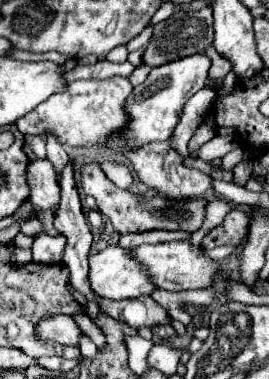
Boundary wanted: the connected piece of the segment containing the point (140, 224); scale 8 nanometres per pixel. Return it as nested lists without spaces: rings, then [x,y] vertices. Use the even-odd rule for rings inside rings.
[[[87,163],[81,167],[81,187],[85,193],[89,193],[91,197],[95,197],[97,201],[97,211],[105,217],[109,217],[109,221],[113,223],[117,233],[141,233],[141,231],[151,231],[151,229],[183,229],[183,231],[197,231],[201,227],[203,215],[205,215],[205,201],[203,199],[195,199],[195,201],[171,201],[165,199],[161,195],[153,195],[153,199],[145,205],[139,203],[139,195],[133,195],[125,189],[119,189],[117,185],[113,185],[105,173],[99,169],[99,165],[95,163]]]

